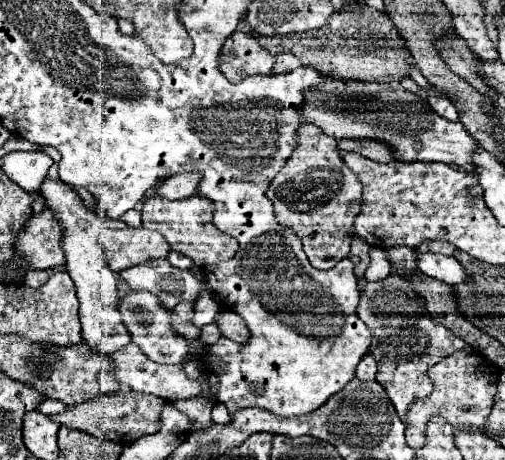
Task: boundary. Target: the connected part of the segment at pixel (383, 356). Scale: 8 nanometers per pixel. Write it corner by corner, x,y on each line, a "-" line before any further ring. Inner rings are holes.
358,237
352,239
352,253
360,257
360,263
354,267
356,277
360,283
364,283
364,291
360,295
360,305
358,305
358,317
368,325
372,333
372,347
370,353
374,355
378,363
378,373
376,381
386,389
390,401
394,403
396,413
400,419
406,419
406,413
410,405
420,399
430,395
432,391
432,381
428,377
428,369
448,355
456,351
478,351
478,347
468,345
464,339
448,331
444,325
434,323
424,307
422,301
418,301
418,295
410,287
412,283
406,279
400,279
398,275
390,275
388,279
380,283
372,283
364,279
364,269
368,267
368,249
370,245

